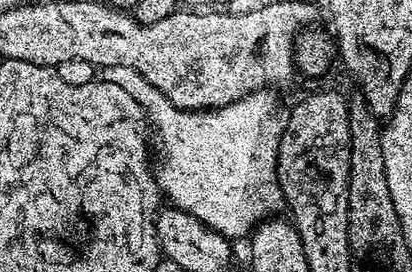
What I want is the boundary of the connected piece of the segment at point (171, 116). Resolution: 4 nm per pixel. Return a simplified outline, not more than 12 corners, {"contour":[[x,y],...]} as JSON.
{"contour":[[127,65],[164,198],[230,241],[282,210],[276,90],[184,111]]}

